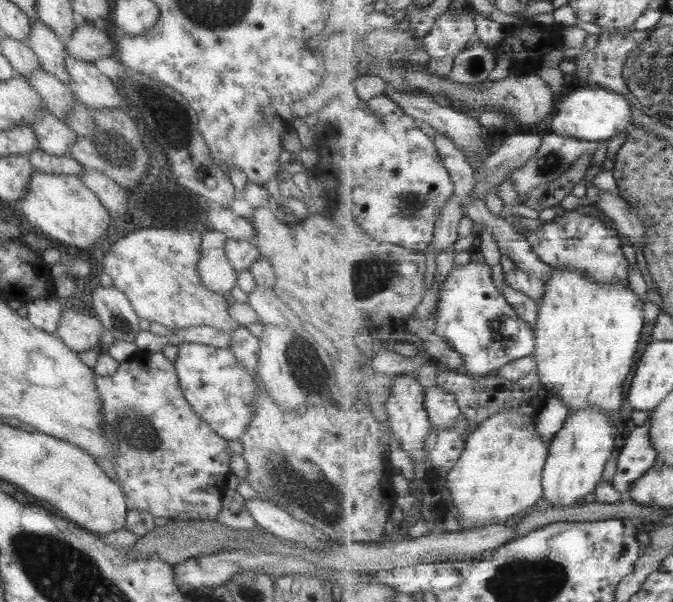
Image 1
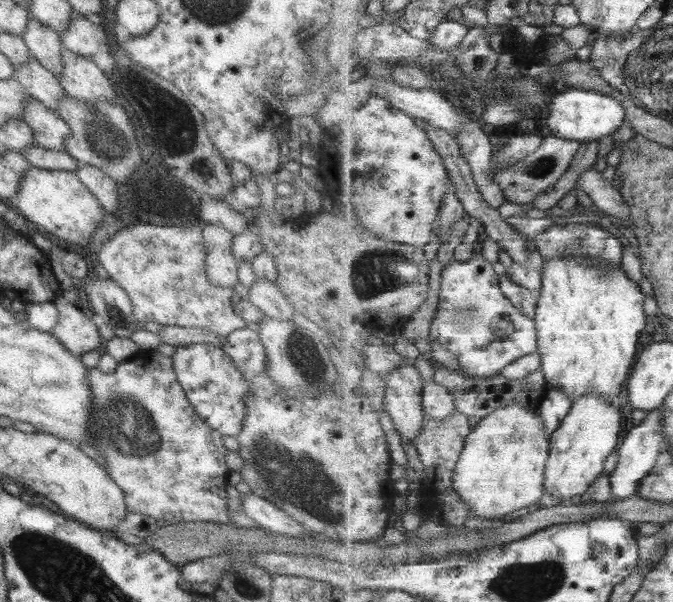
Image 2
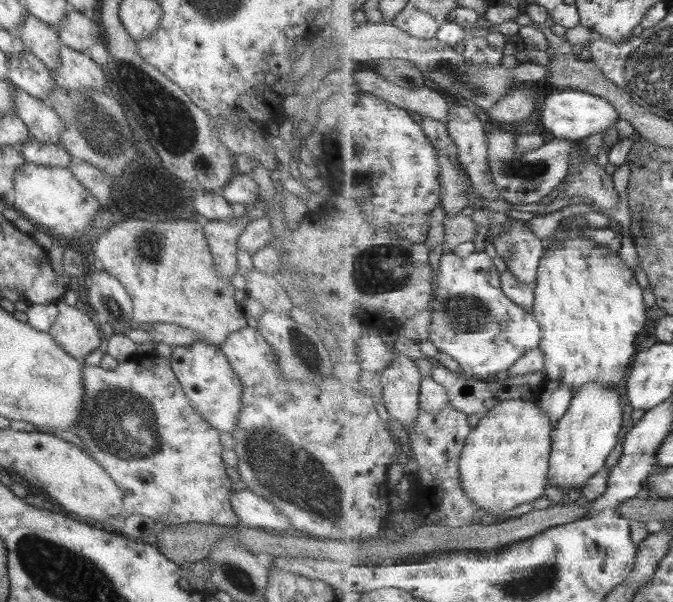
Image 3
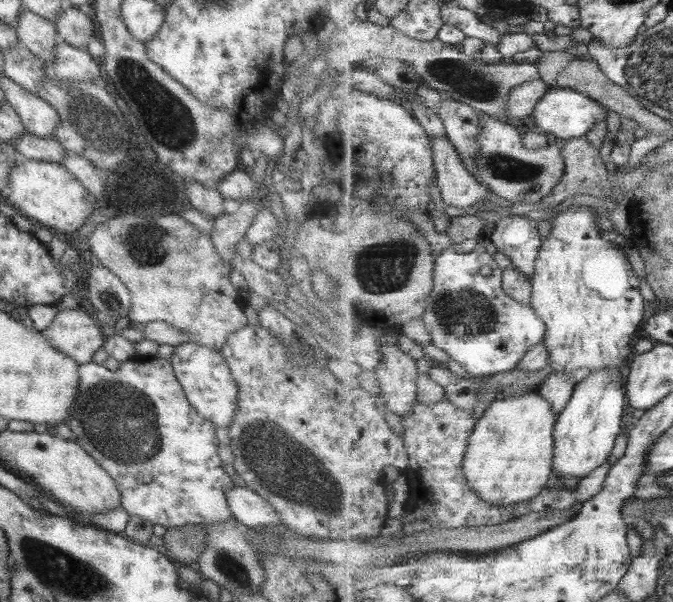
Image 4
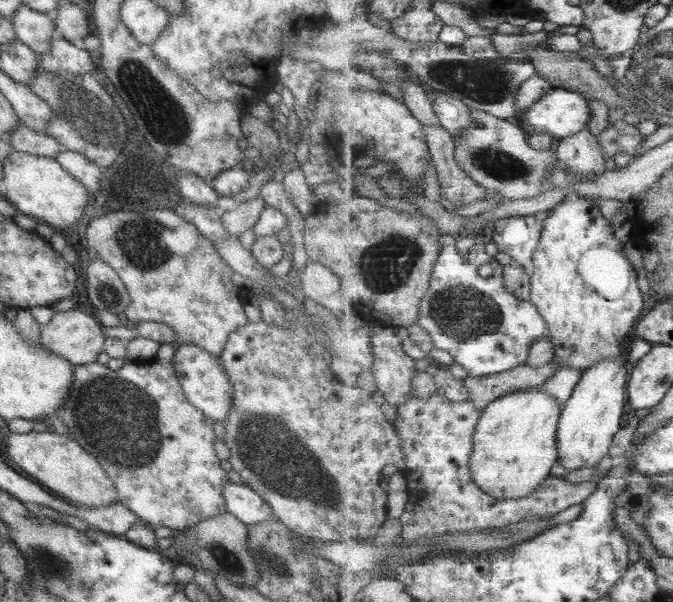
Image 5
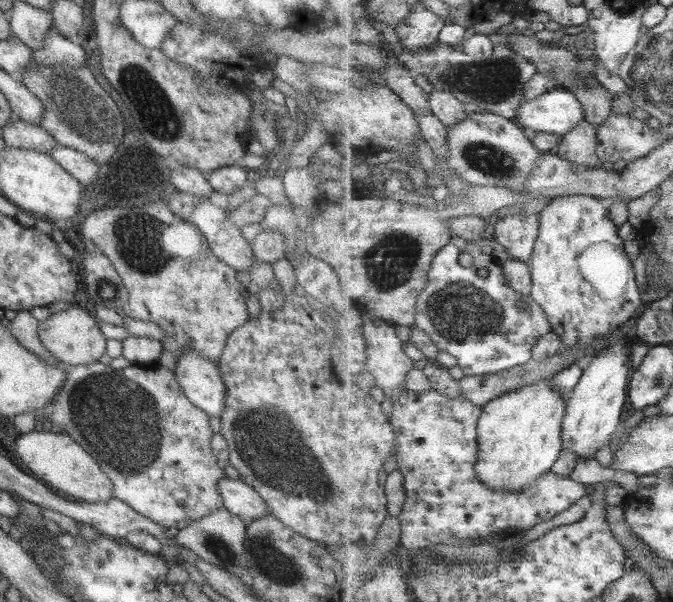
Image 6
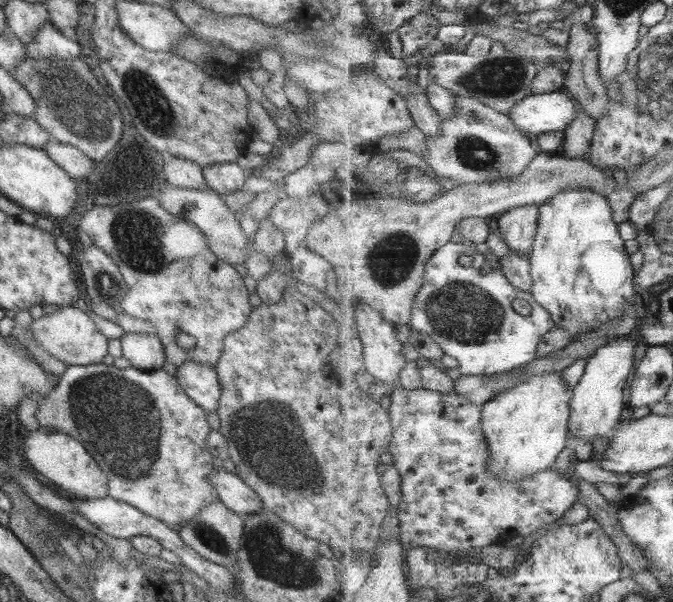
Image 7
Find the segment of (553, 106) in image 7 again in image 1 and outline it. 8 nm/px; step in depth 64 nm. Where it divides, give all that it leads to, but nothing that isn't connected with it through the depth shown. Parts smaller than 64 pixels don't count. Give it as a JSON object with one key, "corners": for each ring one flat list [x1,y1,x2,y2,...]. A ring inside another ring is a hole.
{"corners":[[601,86,585,87,557,99,555,114,549,121,549,130,559,136,571,136,579,140,608,141,633,124,633,108,635,106,622,93]]}

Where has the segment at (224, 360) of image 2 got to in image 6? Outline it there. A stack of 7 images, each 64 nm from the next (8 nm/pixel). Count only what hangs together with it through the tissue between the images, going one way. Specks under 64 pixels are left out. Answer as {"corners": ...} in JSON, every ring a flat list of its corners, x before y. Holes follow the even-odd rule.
{"corners":[[187,351,176,361,174,376,183,394,191,404,210,417,219,417,225,403,225,385,221,381,217,364]]}

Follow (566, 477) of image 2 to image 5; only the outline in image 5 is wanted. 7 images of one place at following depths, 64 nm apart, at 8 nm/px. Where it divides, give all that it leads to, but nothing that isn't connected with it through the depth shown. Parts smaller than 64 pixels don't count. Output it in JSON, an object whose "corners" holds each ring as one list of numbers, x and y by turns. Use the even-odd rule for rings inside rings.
{"corners":[[626,356,621,359,607,358,593,368,586,370,581,382,575,387,559,420,558,448,559,464,569,471,589,466,599,466,603,457,609,454,615,434,621,430,621,420,628,401,630,365]]}

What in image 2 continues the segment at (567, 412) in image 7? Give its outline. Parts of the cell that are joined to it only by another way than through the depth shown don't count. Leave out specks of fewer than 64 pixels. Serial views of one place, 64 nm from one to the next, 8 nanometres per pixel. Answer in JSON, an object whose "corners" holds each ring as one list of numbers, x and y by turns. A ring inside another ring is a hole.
{"corners":[[511,403,474,422,473,429,457,463,453,484,469,505,471,516,499,519,537,504,546,492,546,468,551,451,539,411]]}

